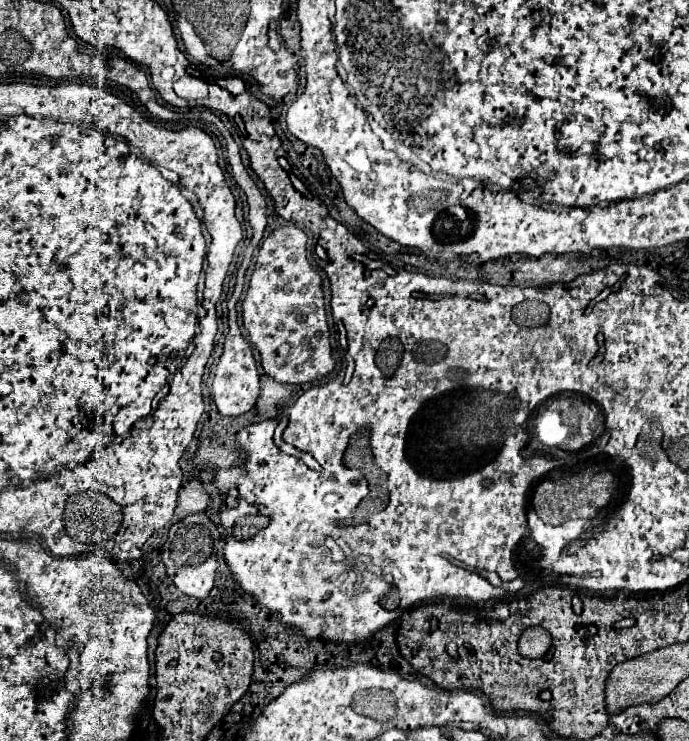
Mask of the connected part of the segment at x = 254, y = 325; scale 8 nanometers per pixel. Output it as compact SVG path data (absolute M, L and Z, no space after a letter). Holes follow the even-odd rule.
M293 224L273 230L259 248L255 270L243 298L243 326L261 354L265 374L281 384L315 382L335 368L321 278L307 262L305 242L305 232ZM283 344L289 344L289 350L279 354Z

